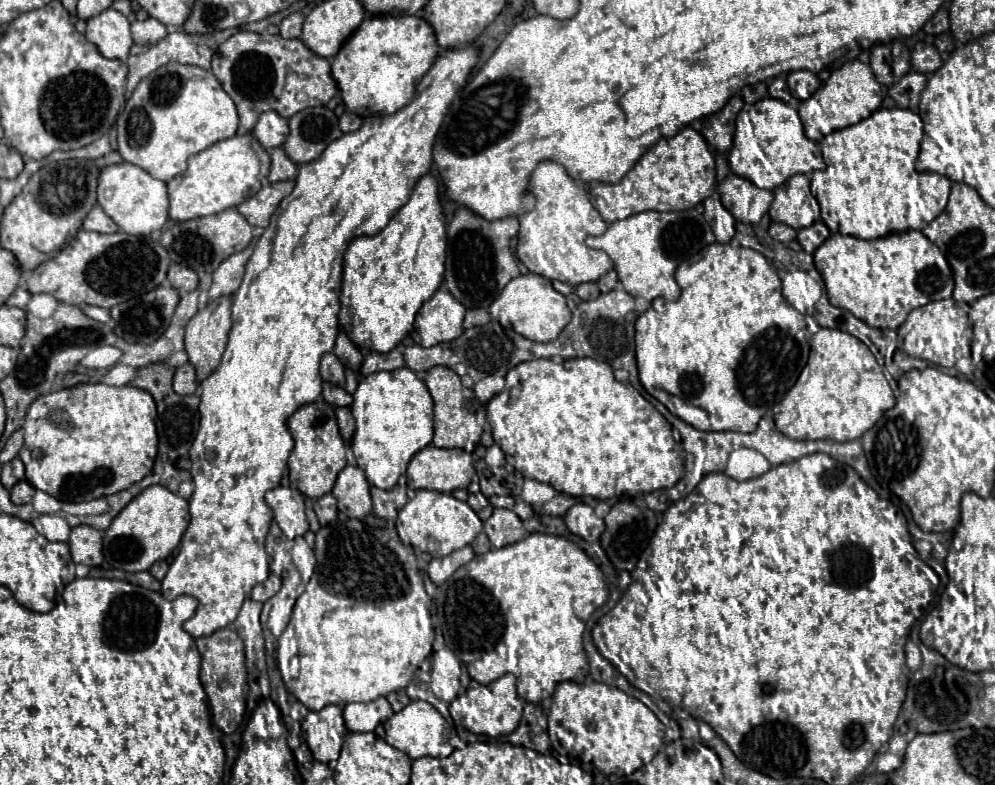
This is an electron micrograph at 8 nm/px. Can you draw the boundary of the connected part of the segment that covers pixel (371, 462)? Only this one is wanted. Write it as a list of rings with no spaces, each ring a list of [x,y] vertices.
[[[409,368],[375,372],[361,378],[351,404],[355,416],[355,434],[351,448],[357,466],[365,472],[371,486],[391,490],[405,472],[413,454],[431,444],[433,438],[433,400],[423,380]]]

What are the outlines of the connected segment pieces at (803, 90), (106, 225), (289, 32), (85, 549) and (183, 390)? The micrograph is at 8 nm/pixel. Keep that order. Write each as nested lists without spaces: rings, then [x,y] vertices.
[[[795,70],[795,72],[789,72],[787,74],[787,86],[789,86],[789,92],[799,98],[799,100],[805,100],[809,98],[817,88],[819,88],[819,78],[815,72],[809,72],[809,70]]]
[[[101,206],[91,208],[91,212],[89,212],[89,214],[85,216],[85,220],[83,220],[83,228],[85,228],[85,230],[103,232],[103,234],[117,232],[117,224],[101,210]]]
[[[293,12],[289,14],[281,24],[281,36],[283,38],[299,38],[301,36],[301,26],[303,26],[303,14],[301,12]]]
[[[77,526],[71,530],[71,538],[69,538],[69,548],[71,548],[71,556],[75,564],[87,564],[87,566],[97,566],[103,562],[103,554],[101,554],[101,532],[97,528],[91,526]]]
[[[187,362],[181,364],[179,368],[175,368],[173,374],[173,388],[177,394],[193,394],[197,388],[197,380],[195,380],[195,368]]]

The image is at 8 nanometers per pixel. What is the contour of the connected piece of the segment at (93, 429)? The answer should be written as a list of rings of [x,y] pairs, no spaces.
[[[89,382],[43,394],[31,402],[23,424],[25,444],[19,458],[25,464],[25,476],[37,490],[49,492],[57,500],[65,502],[95,500],[121,492],[145,478],[153,468],[153,460],[157,456],[156,417],[153,396],[135,386],[117,388],[101,382]]]

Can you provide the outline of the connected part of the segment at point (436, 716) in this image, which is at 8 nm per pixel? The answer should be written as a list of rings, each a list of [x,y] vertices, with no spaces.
[[[411,702],[407,704],[401,712],[393,714],[387,722],[385,722],[385,740],[405,752],[409,758],[423,758],[423,756],[432,756],[437,758],[444,758],[453,752],[453,747],[449,743],[449,738],[453,734],[447,720],[439,714],[439,710],[435,706],[431,706],[429,702]]]

